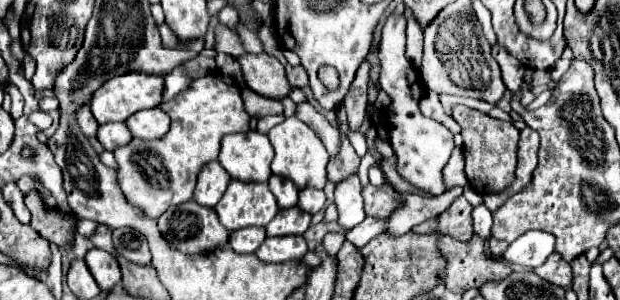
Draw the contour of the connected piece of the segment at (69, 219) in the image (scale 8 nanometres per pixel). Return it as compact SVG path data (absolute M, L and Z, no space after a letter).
M31 190L25 196L25 204L31 212L31 226L49 242L57 246L73 244L79 216L63 210L49 210L37 190Z

